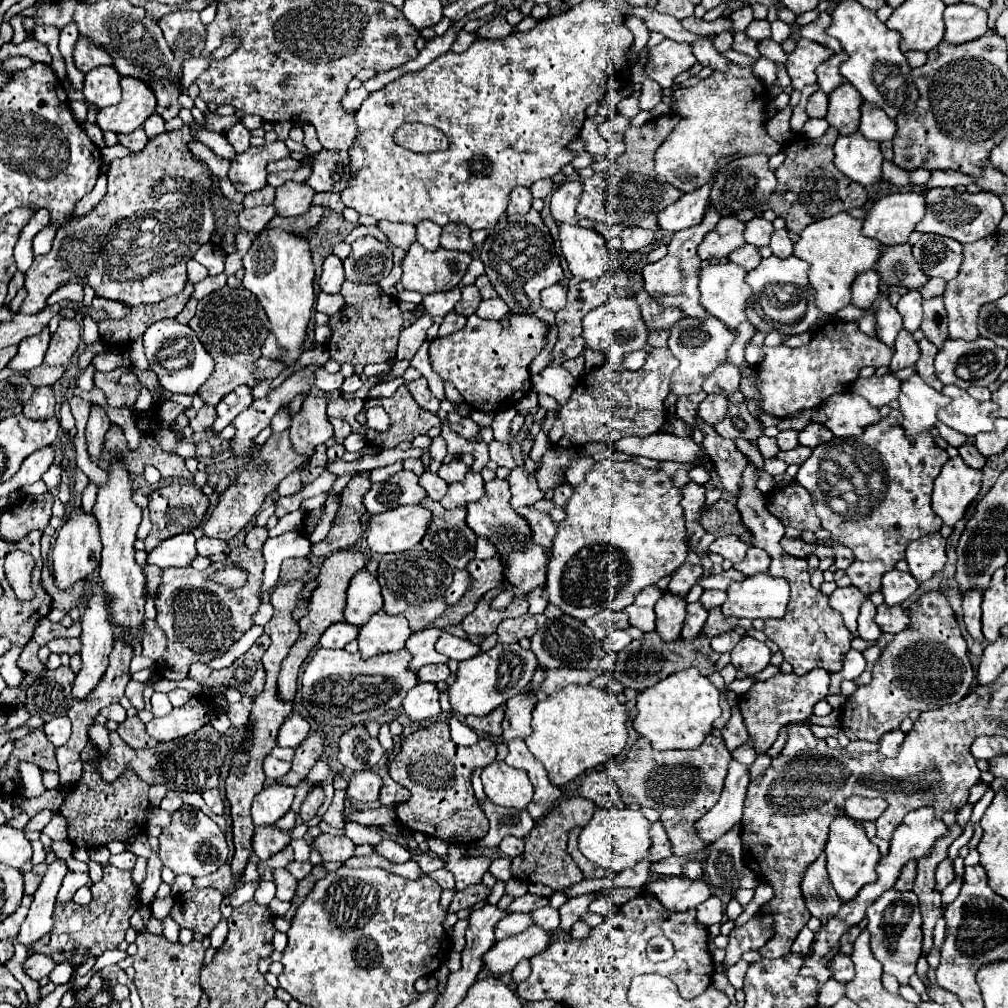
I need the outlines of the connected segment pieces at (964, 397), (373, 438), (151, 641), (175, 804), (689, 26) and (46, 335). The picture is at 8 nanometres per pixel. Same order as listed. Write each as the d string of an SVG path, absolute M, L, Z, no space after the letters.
M945 385L941 393L951 397L951 403L937 411L939 421L961 431L963 435L973 435L973 437L981 431L991 431L993 427L991 413L997 409L993 401L985 403L975 401L965 389L959 389L957 385Z
M405 385L387 399L365 399L365 409L367 403L383 407L391 417L391 429L385 433L377 433L367 427L365 439L371 447L379 445L381 449L393 449L401 441L413 441L417 435L427 433L431 427L441 427L441 419L435 413L421 409Z
M145 619L143 627L145 627L145 635L143 635L143 643L141 643L143 645L143 655L157 661L167 647L167 637L157 627L155 619Z
M169 791L169 793L163 797L163 801L161 801L161 809L169 811L169 813L177 811L181 805L183 805L183 801L181 801L181 797L179 797L175 791Z
M685 17L681 21L681 25L689 31L689 33L695 33L695 35L717 35L725 29L731 29L731 21L725 21L725 19L715 19L711 23L703 21L703 19L697 19L697 17Z
M43 327L43 331L37 335L31 335L31 339L23 339L19 343L19 351L13 357L13 361L9 363L9 367L15 371L37 367L45 357L45 351L49 347L49 339L51 339L49 327Z

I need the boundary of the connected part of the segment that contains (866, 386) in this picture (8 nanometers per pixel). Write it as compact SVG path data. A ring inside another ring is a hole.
M891 373L883 375L883 377L859 377L855 379L855 383L851 383L851 391L865 397L873 407L883 407L887 403L891 403L893 399L897 399L899 395L899 387L901 381L897 377L893 377Z

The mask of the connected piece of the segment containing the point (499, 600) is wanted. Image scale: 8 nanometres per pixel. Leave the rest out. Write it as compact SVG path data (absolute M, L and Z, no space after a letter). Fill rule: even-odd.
M495 477L493 481L485 483L485 495L479 501L467 503L467 525L477 537L489 539L497 547L497 555L501 557L505 565L503 573L503 589L501 593L491 601L491 609L505 609L515 597L527 597L533 589L545 587L547 581L547 563L549 555L541 545L527 545L527 521L517 515L517 511L509 503L511 491L509 481Z

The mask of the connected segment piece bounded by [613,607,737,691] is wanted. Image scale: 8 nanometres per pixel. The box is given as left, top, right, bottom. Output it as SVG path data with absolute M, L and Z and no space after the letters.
M717 607L717 609L711 609L709 611L709 619L705 621L705 627L691 641L687 641L687 639L685 641L683 639L663 641L655 631L645 633L641 639L633 639L623 651L617 653L613 677L619 679L625 687L631 687L635 691L643 691L643 689L655 685L657 681L661 681L667 675L671 675L671 671L681 671L681 669L689 669L689 667L695 667L695 669L701 671L701 675L709 677L709 675L715 673L715 663L719 659L719 653L715 653L711 649L709 641L713 637L717 637L719 633L731 631L735 625L737 625L737 619L735 617L725 617L721 613L721 609Z

